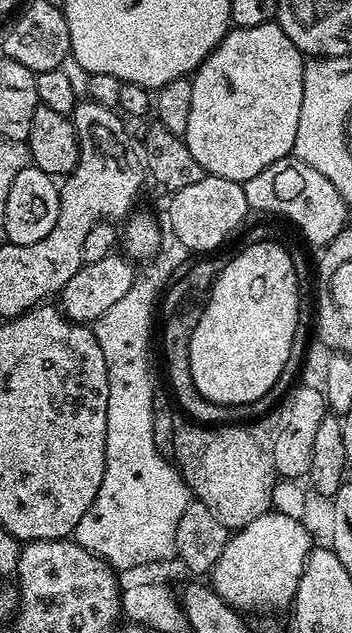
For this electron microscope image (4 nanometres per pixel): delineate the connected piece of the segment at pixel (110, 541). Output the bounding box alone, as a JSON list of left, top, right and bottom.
[72,277,191,573]

